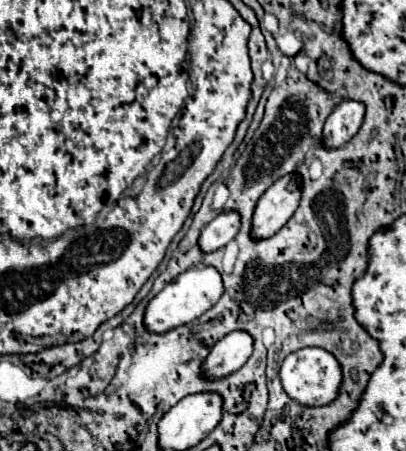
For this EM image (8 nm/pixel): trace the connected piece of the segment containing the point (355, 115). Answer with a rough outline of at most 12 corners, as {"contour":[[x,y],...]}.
{"contour":[[344,98],[328,116],[324,144],[344,146],[362,126],[364,102]]}

